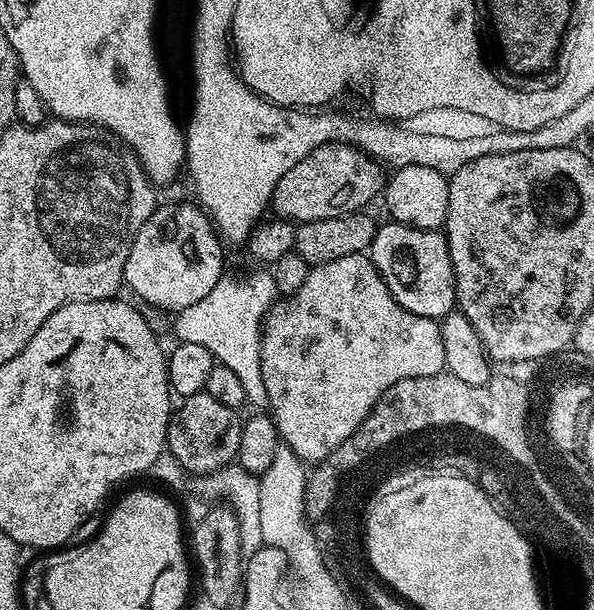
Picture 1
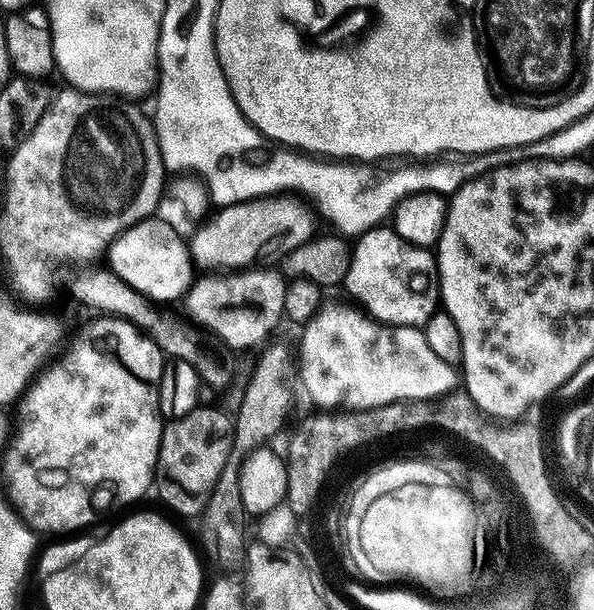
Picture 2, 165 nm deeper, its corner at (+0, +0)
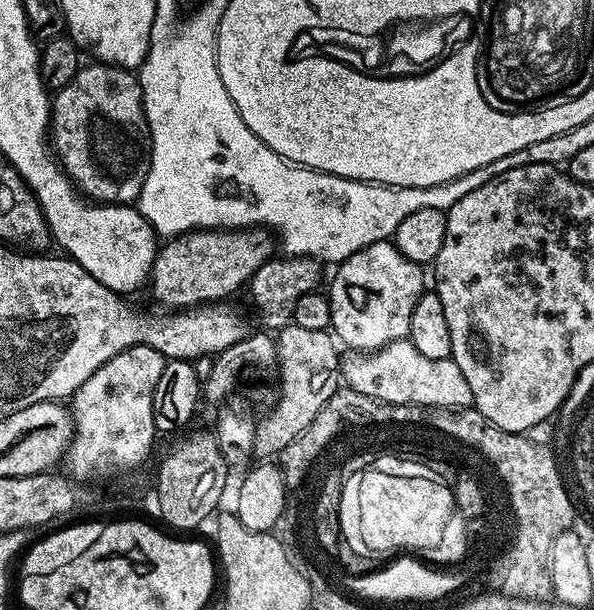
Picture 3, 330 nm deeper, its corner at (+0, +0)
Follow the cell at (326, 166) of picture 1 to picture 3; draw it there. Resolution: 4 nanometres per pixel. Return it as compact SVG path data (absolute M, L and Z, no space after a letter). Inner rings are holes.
M248 226L243 230L193 230L187 234L181 234L175 238L169 239L165 244L168 245L166 245L165 248L163 245L163 247L157 251L156 260L154 263L152 263L150 285L152 284L153 290L156 291L157 298L160 299L162 303L169 304L169 306L172 307L169 309L172 310L179 309L181 306L203 306L209 302L227 301L229 299L228 295L230 295L231 292L238 291L243 284L245 287L245 285L251 281L252 275L255 274L255 272L258 271L258 269L261 268L261 266L263 266L267 260L273 259L275 252L272 251L274 251L275 248L278 248L277 237L264 226Z

